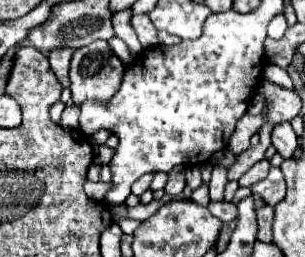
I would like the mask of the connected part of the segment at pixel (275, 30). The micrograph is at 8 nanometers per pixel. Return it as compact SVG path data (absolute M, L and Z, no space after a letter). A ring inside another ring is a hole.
M275 16L275 20L269 24L269 38L275 38L275 40L281 40L283 34L287 30L287 22L285 22L285 16Z

